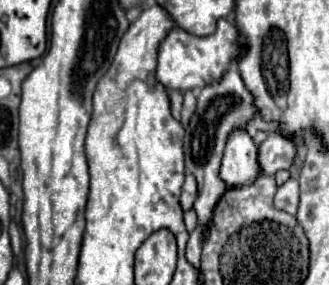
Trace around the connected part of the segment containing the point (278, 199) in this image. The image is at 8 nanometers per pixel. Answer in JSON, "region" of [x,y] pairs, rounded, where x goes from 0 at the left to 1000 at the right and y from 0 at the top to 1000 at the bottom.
{"region":[[[881,625],[857,653],[845,653],[845,674],[833,688],[833,723],[888,758],[900,751],[906,737],[906,632],[900,625]]]}

